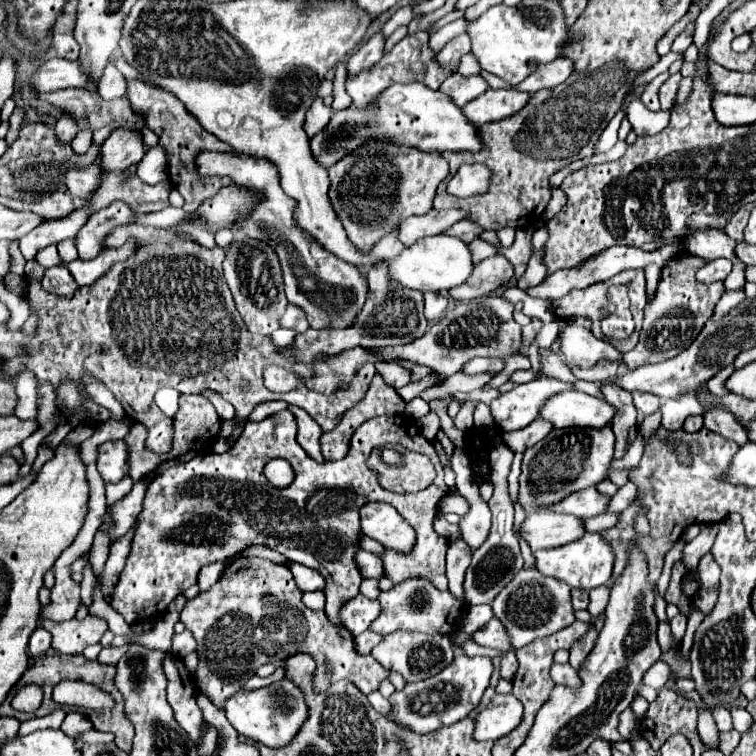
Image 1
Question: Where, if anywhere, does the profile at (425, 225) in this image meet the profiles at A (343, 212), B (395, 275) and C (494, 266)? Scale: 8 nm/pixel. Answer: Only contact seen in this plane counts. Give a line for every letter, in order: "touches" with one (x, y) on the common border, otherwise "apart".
A: touches (410, 216)
B: touches (424, 237)
C: apart

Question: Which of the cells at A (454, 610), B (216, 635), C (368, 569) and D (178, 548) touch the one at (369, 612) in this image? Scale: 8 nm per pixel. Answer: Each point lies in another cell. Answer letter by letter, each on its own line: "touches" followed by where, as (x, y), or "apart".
A: touches (377, 615)
B: touches (348, 630)
C: apart
D: touches (340, 606)

